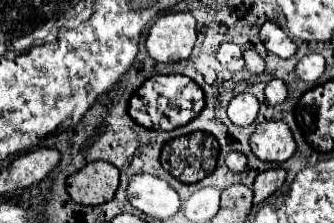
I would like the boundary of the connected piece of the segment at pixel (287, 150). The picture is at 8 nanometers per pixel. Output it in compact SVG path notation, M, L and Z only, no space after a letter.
M261 122L249 144L253 154L265 162L285 162L297 150L293 134L285 122Z

